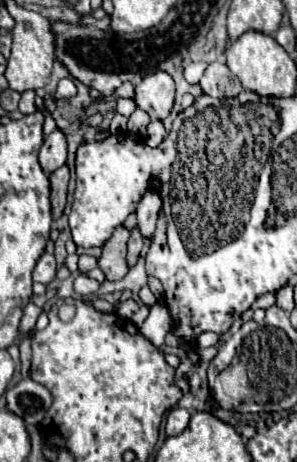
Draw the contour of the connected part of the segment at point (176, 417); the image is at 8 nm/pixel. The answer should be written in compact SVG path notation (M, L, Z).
M179 407L171 409L167 415L167 427L165 427L167 435L179 435L187 427L189 419L191 419L191 413L187 409L179 409Z

